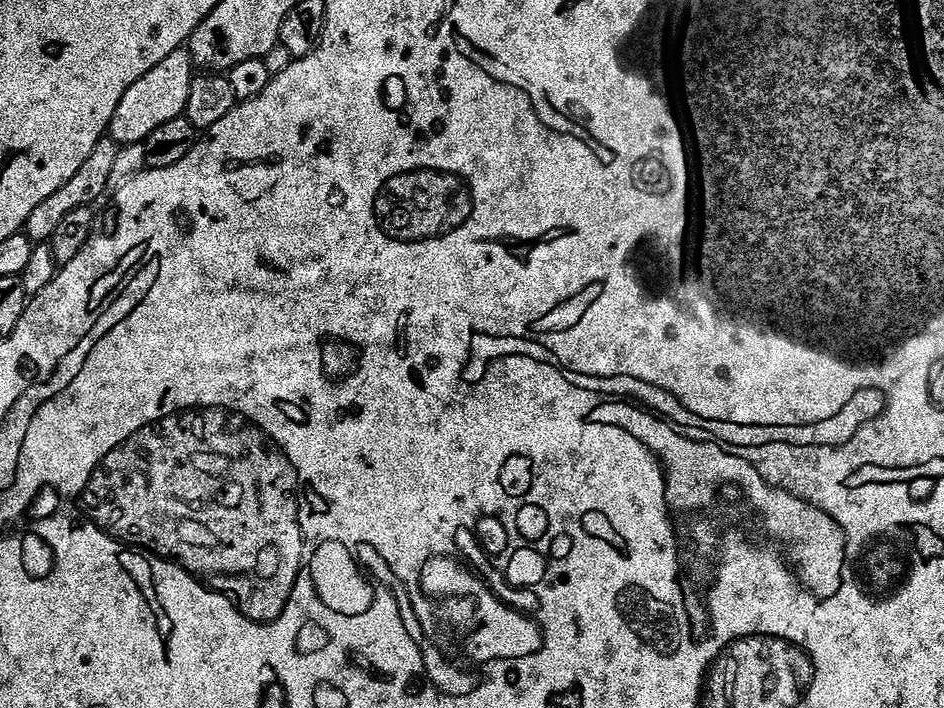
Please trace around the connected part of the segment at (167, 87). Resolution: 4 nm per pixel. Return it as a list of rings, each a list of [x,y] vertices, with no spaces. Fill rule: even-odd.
[[[187,47],[174,50],[170,58],[162,58],[162,62],[158,62],[150,74],[142,74],[142,78],[130,86],[122,102],[118,102],[118,110],[114,110],[114,118],[108,127],[111,139],[121,146],[140,146],[146,138],[150,138],[150,134],[154,134],[154,130],[158,130],[158,126],[181,119],[188,110],[193,79],[192,54]]]

